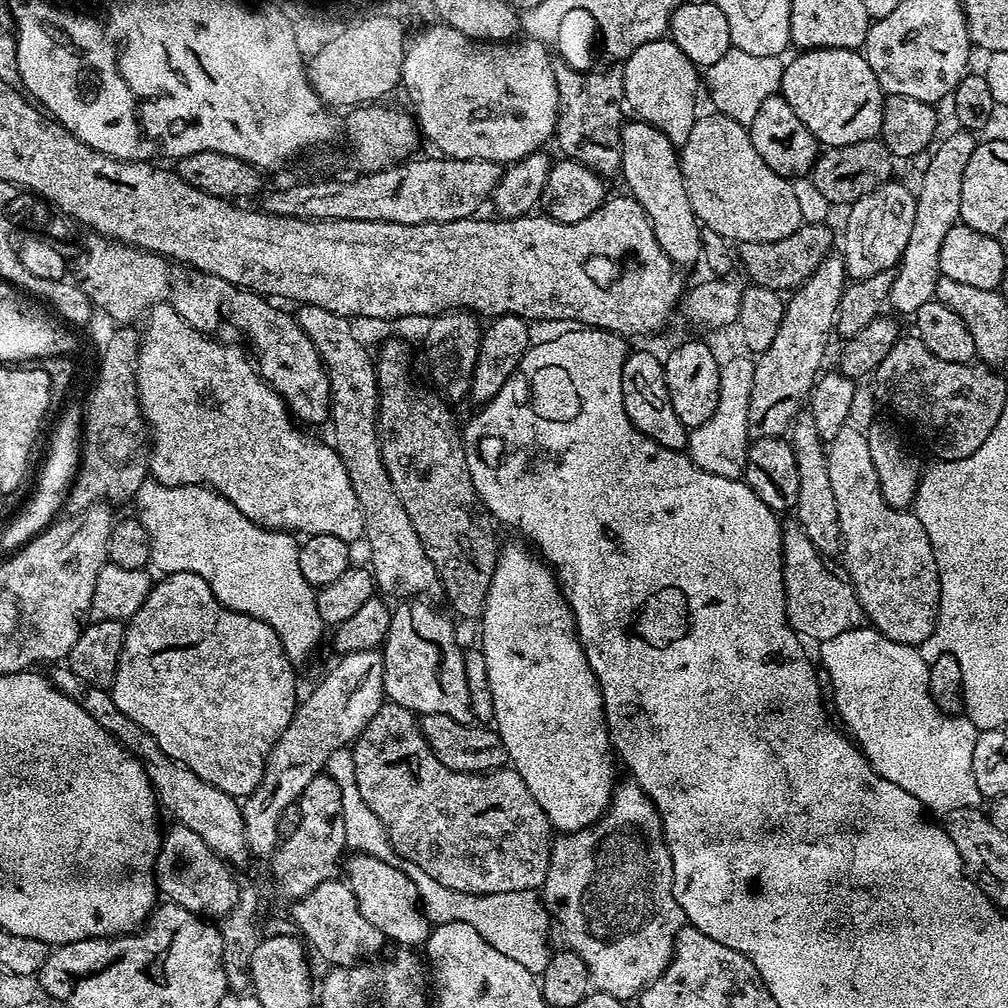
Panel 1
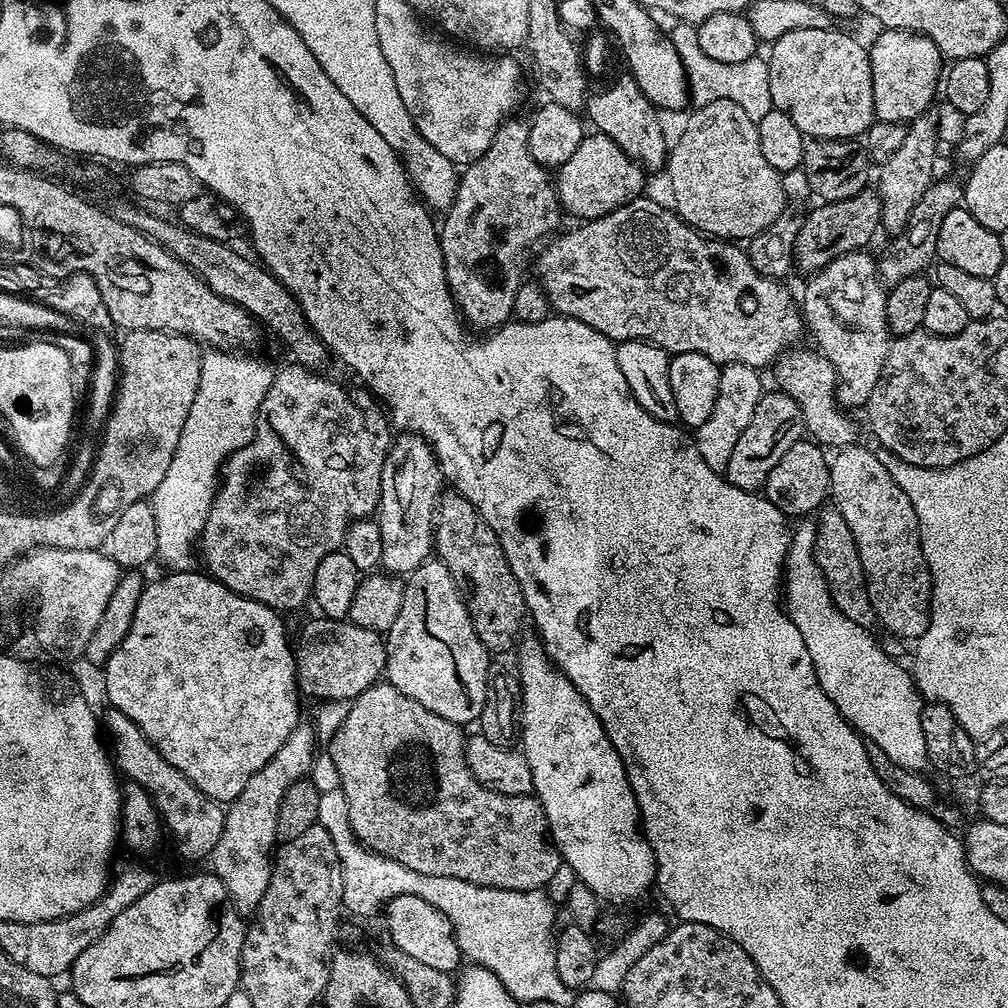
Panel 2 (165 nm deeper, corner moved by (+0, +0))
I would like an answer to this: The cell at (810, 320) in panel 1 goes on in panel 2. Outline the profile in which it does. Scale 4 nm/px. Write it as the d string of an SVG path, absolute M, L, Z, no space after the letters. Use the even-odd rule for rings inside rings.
M779 390L765 391L760 397L754 418L750 418L750 426L742 430L742 438L734 445L734 454L730 454L730 462L723 475L734 486L747 492L756 492L763 489L766 478L770 478L770 470L782 459L782 454L794 446L805 435L806 429L802 410L794 398L790 398Z

